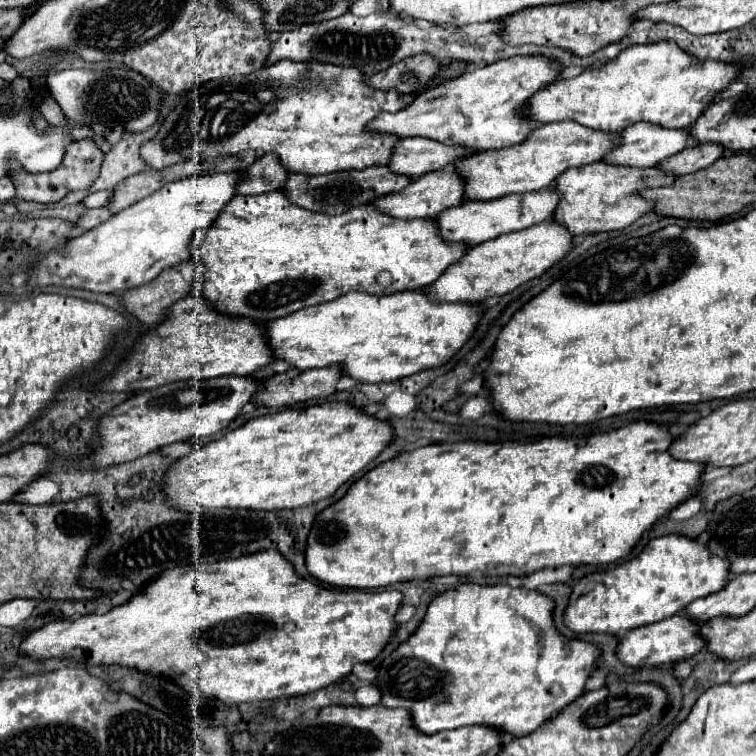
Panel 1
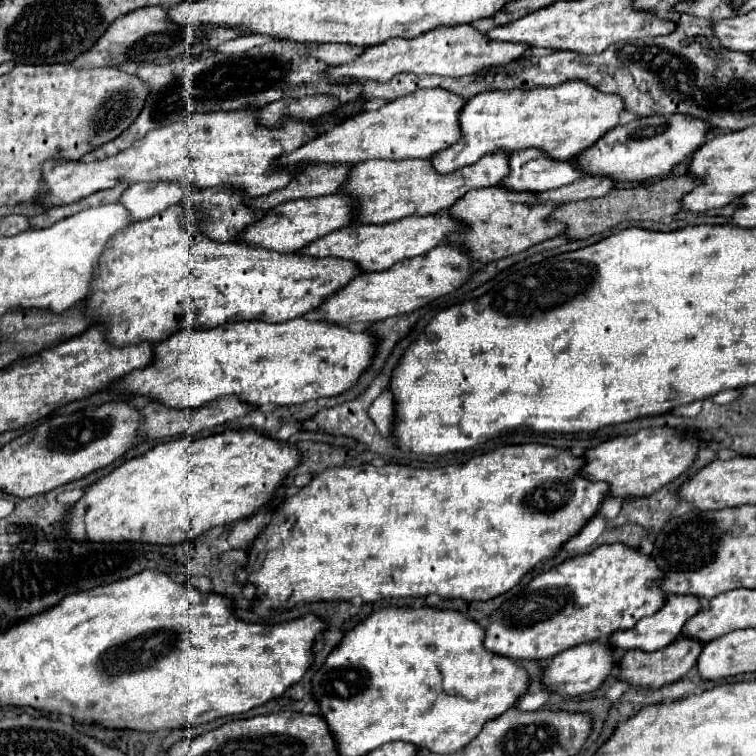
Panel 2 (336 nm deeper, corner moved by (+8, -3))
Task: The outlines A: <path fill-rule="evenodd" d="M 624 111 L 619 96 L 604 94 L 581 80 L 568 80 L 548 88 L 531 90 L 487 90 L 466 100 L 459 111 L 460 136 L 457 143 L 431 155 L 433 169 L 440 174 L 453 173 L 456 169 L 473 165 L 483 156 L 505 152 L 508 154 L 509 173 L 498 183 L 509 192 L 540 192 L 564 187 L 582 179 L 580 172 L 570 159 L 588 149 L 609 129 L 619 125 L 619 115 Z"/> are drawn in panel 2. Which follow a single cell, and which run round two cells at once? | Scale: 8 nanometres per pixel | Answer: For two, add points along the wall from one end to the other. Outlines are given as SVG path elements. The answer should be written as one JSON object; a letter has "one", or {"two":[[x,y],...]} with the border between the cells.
{"A":{"two":[[507,153],[521,151],[525,148],[536,148],[551,159],[569,161]]}}

